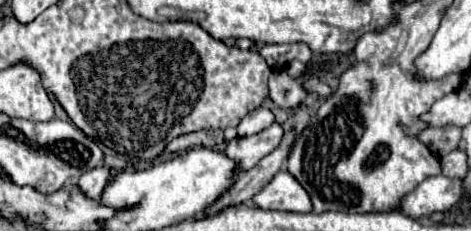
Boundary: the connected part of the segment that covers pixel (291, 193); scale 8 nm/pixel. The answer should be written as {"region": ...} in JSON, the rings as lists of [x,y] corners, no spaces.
{"region":[[[287,170],[277,172],[273,180],[253,198],[253,202],[261,210],[283,210],[283,212],[313,210],[309,194],[303,190],[303,186],[299,186],[299,182],[295,182],[295,178],[291,178]]]}

